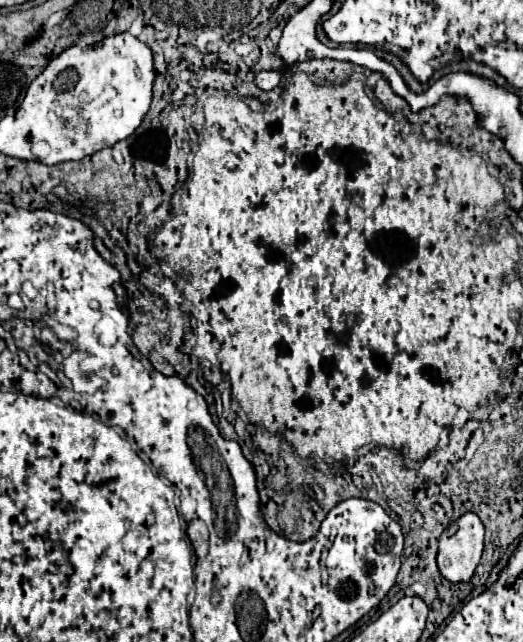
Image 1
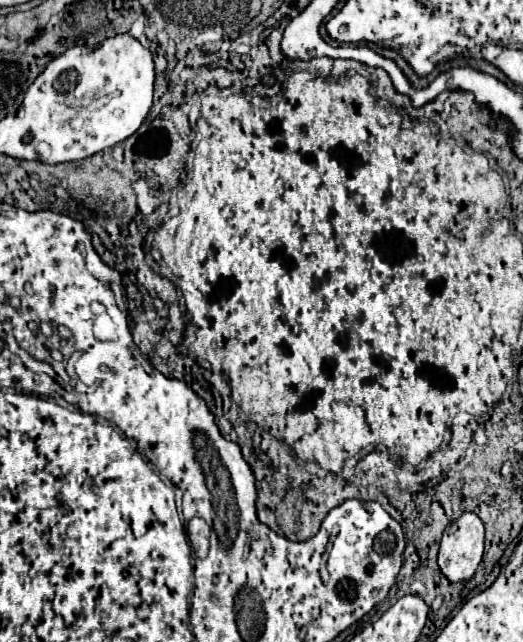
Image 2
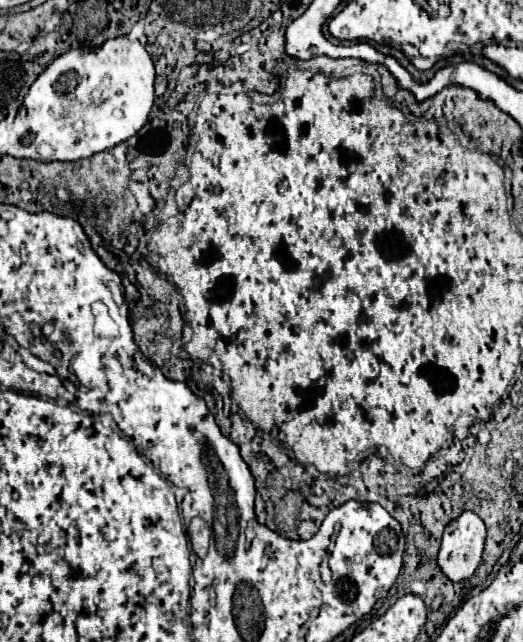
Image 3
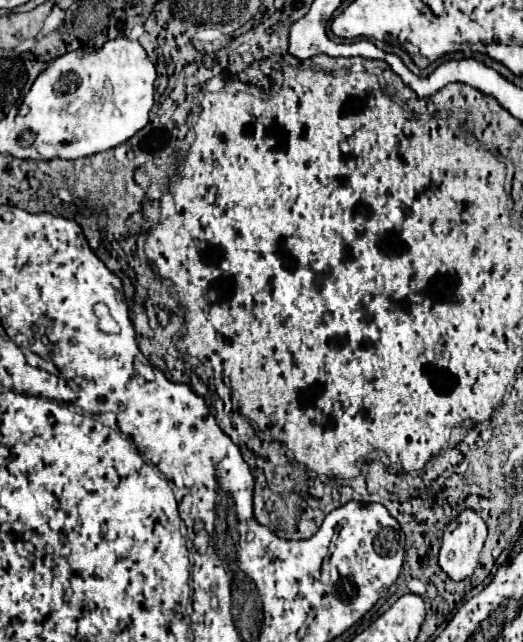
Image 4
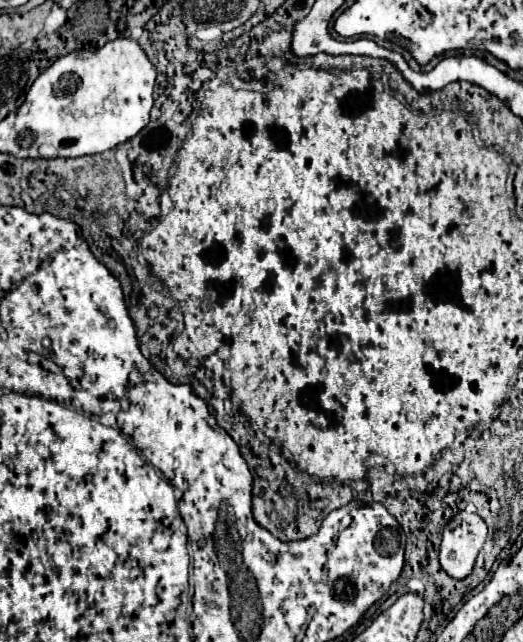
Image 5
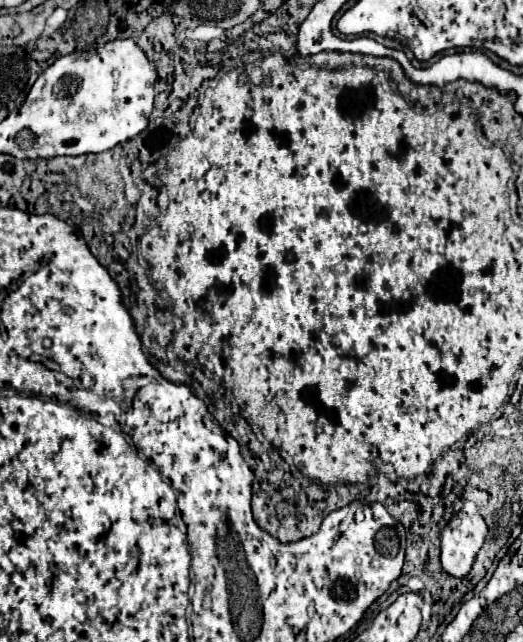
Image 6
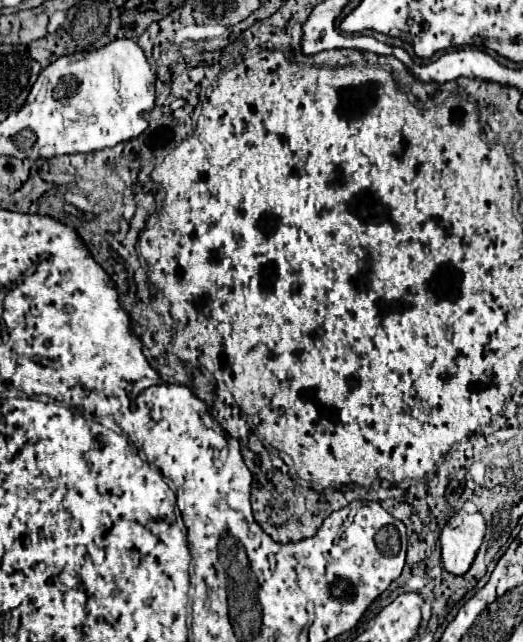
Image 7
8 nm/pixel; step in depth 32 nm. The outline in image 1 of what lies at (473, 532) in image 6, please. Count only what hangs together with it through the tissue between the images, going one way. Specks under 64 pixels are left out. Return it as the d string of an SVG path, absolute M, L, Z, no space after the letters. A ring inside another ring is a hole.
M466 512L440 536L438 548L438 570L440 574L458 584L468 582L480 562L484 546L484 526L480 518L472 512Z

